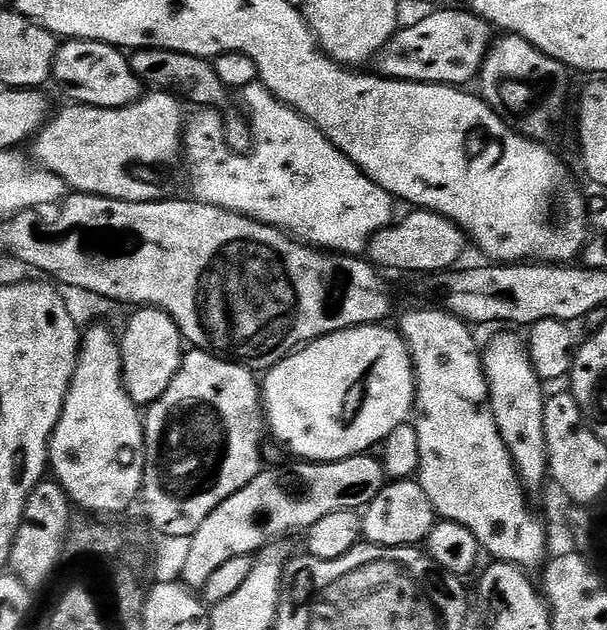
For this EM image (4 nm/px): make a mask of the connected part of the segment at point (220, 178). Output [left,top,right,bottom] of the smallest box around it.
[181,81,396,257]

